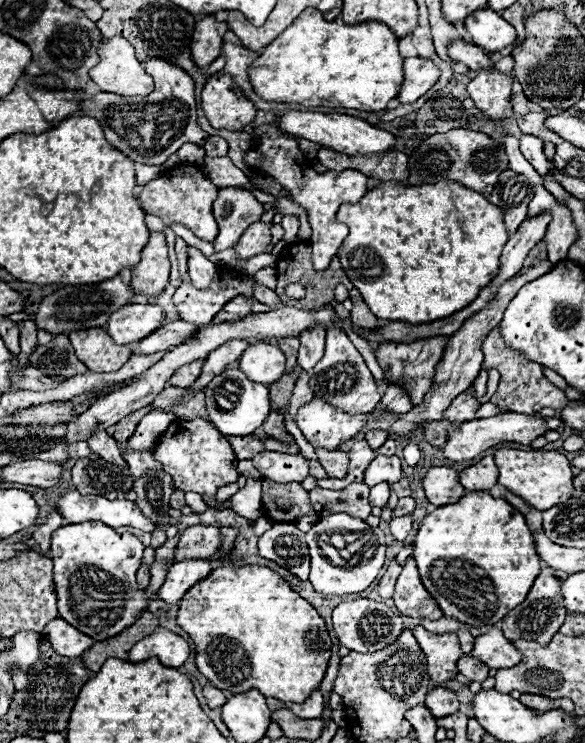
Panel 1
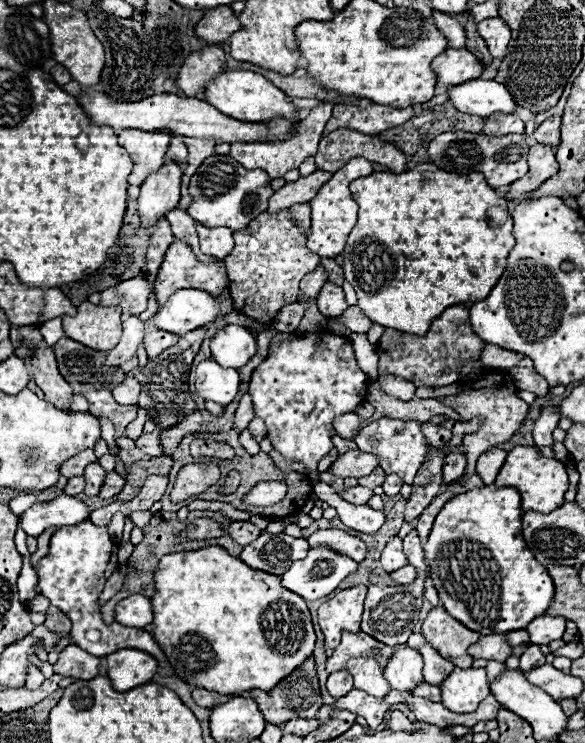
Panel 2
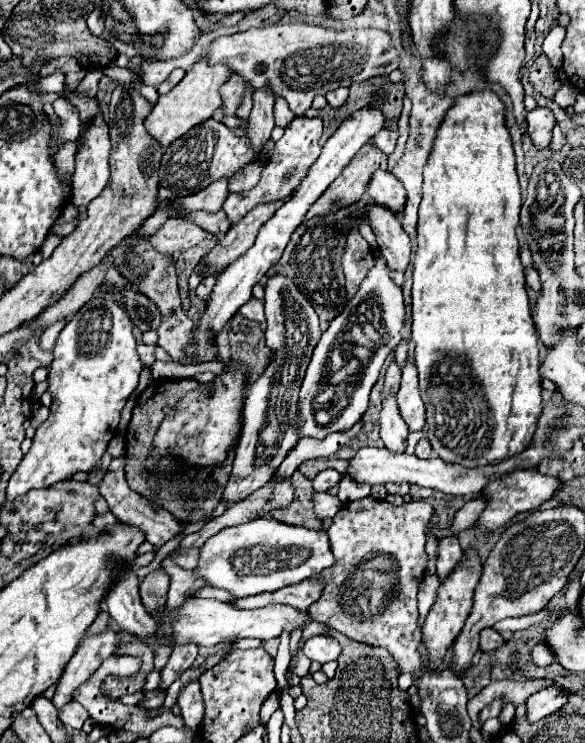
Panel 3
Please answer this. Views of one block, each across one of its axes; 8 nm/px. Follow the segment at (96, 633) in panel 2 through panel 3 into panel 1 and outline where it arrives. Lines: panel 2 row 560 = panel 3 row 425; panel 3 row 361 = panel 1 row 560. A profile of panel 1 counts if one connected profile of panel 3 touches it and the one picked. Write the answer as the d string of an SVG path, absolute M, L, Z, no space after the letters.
M78 522L78 524L68 524L68 526L58 528L52 534L50 558L54 560L54 584L56 584L56 594L58 594L60 618L76 626L80 632L88 634L96 642L110 638L112 634L120 634L124 626L132 626L132 622L136 622L136 618L146 608L144 590L138 590L136 586L136 572L140 568L142 552L144 552L144 546L136 536L116 534L114 528L102 522Z

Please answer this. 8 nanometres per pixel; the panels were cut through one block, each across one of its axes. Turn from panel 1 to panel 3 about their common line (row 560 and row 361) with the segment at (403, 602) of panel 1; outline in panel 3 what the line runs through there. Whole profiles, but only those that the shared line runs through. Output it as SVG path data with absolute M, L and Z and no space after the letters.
M412 350L408 352L406 366L402 368L402 384L400 384L400 392L398 392L398 406L400 406L402 418L408 424L410 432L422 430L422 426L426 422L426 416L424 416L426 410L424 410L424 402L422 402L420 390L418 390L418 374L416 374Z

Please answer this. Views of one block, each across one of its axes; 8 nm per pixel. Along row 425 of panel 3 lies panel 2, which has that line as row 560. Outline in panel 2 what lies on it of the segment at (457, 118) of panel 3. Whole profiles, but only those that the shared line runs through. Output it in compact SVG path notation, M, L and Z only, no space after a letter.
M478 488L448 500L434 520L430 536L424 544L424 556L430 566L430 578L446 612L470 630L484 632L486 636L526 628L532 618L546 614L554 598L554 584L548 570L536 562L522 536L522 508L516 488Z

